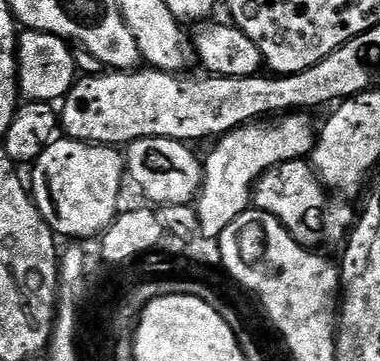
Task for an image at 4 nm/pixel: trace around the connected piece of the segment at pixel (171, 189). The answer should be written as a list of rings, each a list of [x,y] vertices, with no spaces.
[[[141,138],[129,143],[124,150],[129,181],[134,181],[143,196],[150,202],[158,202],[159,207],[193,203],[202,188],[204,166],[190,150],[193,149],[187,143],[171,138]]]

